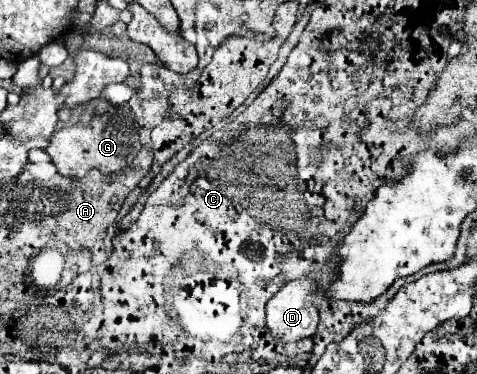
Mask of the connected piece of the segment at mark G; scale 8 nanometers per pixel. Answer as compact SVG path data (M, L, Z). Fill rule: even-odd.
M116 108L112 114L106 112L102 116L94 116L92 124L86 128L82 124L74 124L54 132L46 152L62 176L82 178L92 168L100 170L102 174L114 174L124 170L140 152L138 124L128 108Z

